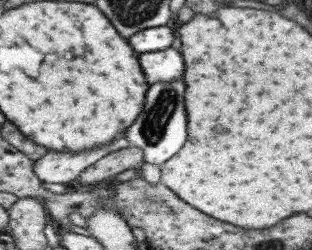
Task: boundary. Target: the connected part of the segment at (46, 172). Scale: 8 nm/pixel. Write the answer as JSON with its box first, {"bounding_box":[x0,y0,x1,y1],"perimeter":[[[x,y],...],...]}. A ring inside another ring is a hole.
{"bounding_box":[32,135,132,183],"perimeter":[[[124,135],[117,137],[105,147],[93,149],[93,151],[82,151],[79,153],[61,153],[48,151],[45,155],[34,160],[32,164],[33,173],[42,183],[69,183],[81,174],[83,169],[101,159],[104,155],[112,151],[123,149],[123,147],[132,147],[131,141]]]}

